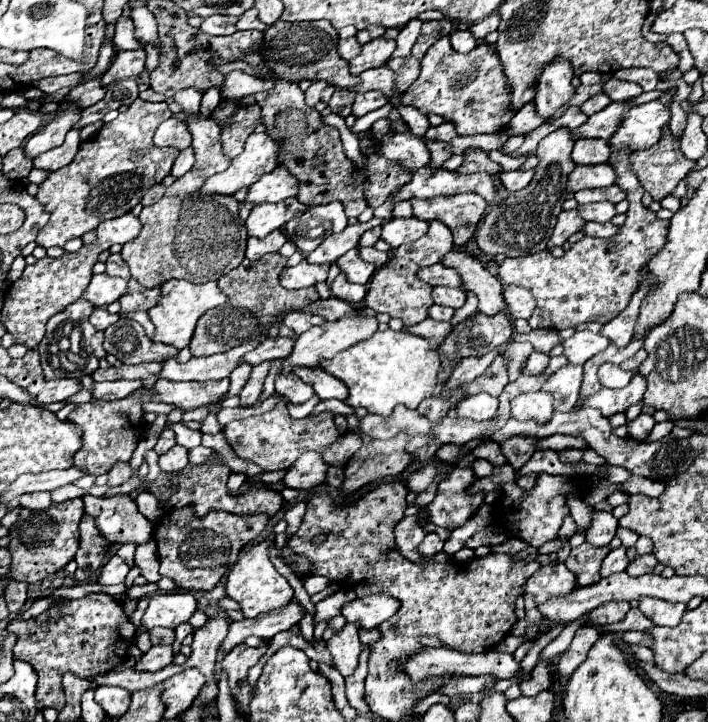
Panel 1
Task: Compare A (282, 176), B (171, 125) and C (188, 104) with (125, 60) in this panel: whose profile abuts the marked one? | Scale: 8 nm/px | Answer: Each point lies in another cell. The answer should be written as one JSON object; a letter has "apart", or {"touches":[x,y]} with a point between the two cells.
{"A":"apart","B":"apart","C":"apart"}

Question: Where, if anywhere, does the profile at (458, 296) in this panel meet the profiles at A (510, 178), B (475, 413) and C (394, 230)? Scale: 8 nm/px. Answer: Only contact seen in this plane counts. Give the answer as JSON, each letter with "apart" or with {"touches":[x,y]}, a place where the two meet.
{"A":"apart","B":"apart","C":"apart"}

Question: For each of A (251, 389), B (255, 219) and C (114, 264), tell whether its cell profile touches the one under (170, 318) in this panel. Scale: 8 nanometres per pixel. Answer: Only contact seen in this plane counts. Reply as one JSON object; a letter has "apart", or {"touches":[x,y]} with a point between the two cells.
{"A":"apart","B":"apart","C":"apart"}

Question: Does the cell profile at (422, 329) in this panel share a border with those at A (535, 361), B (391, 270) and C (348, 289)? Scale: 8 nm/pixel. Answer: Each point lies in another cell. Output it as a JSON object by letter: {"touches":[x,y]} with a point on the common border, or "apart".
{"A":"apart","B":{"touches":[416,322]},"C":"apart"}

